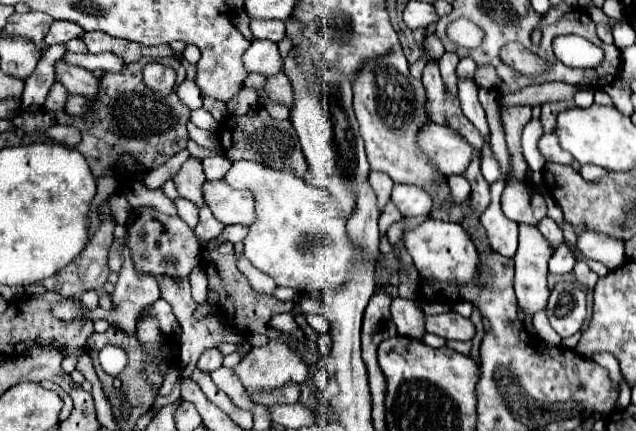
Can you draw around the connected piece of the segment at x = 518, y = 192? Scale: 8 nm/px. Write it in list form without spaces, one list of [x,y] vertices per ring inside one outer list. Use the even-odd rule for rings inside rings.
[[[507,179],[503,195],[501,195],[503,213],[515,223],[537,225],[547,215],[545,199],[529,189],[527,183],[517,183],[515,179]]]

